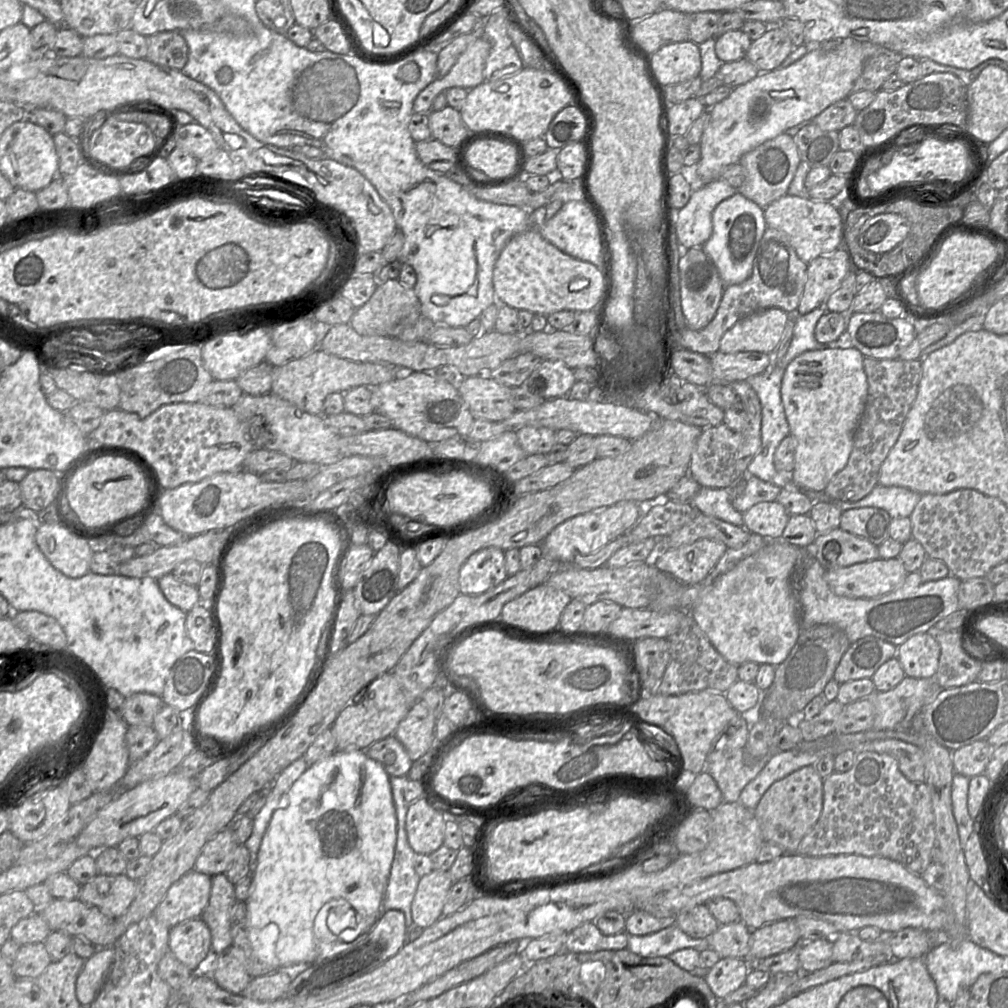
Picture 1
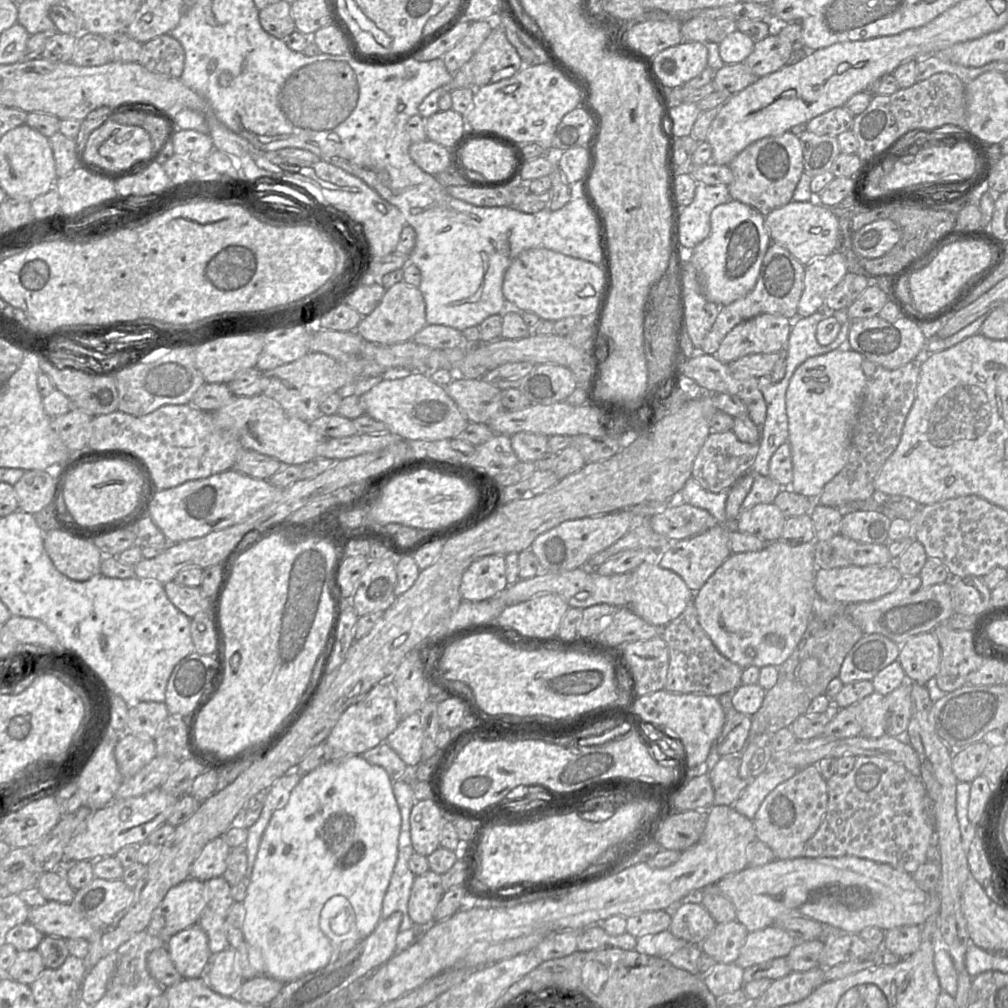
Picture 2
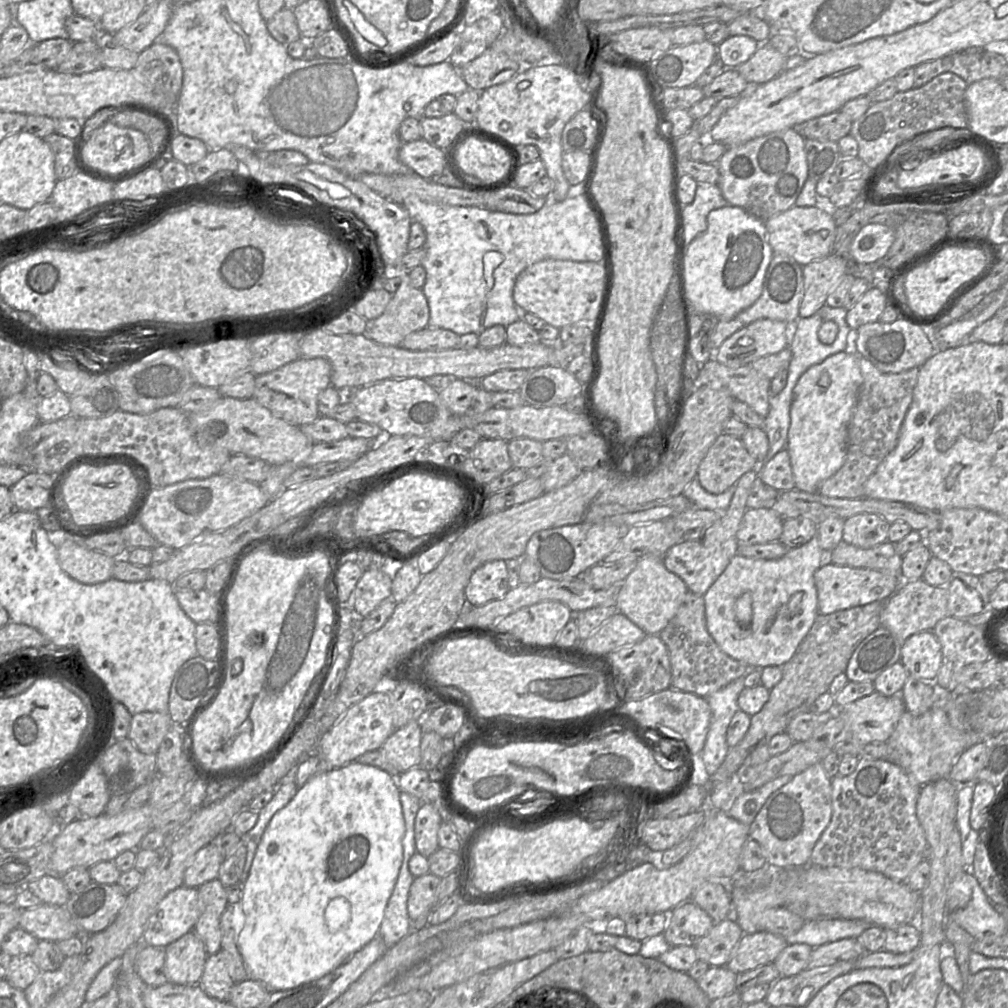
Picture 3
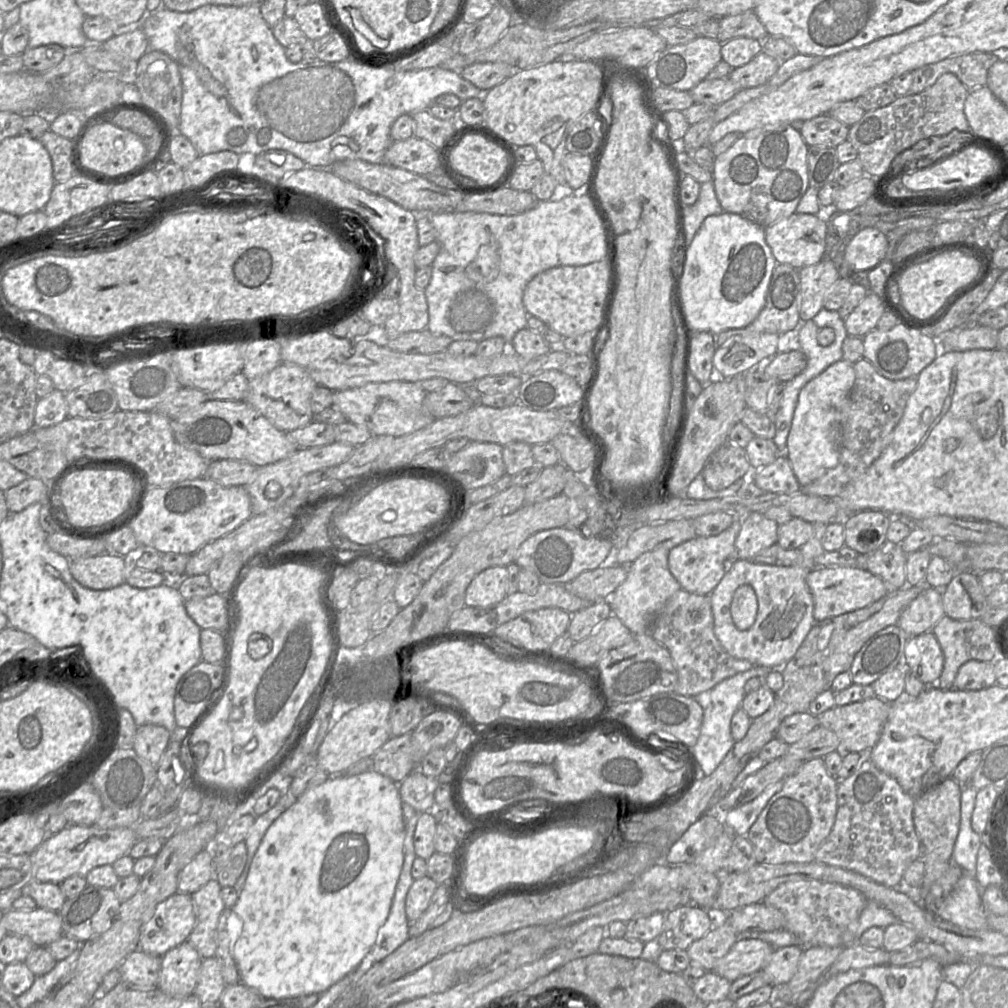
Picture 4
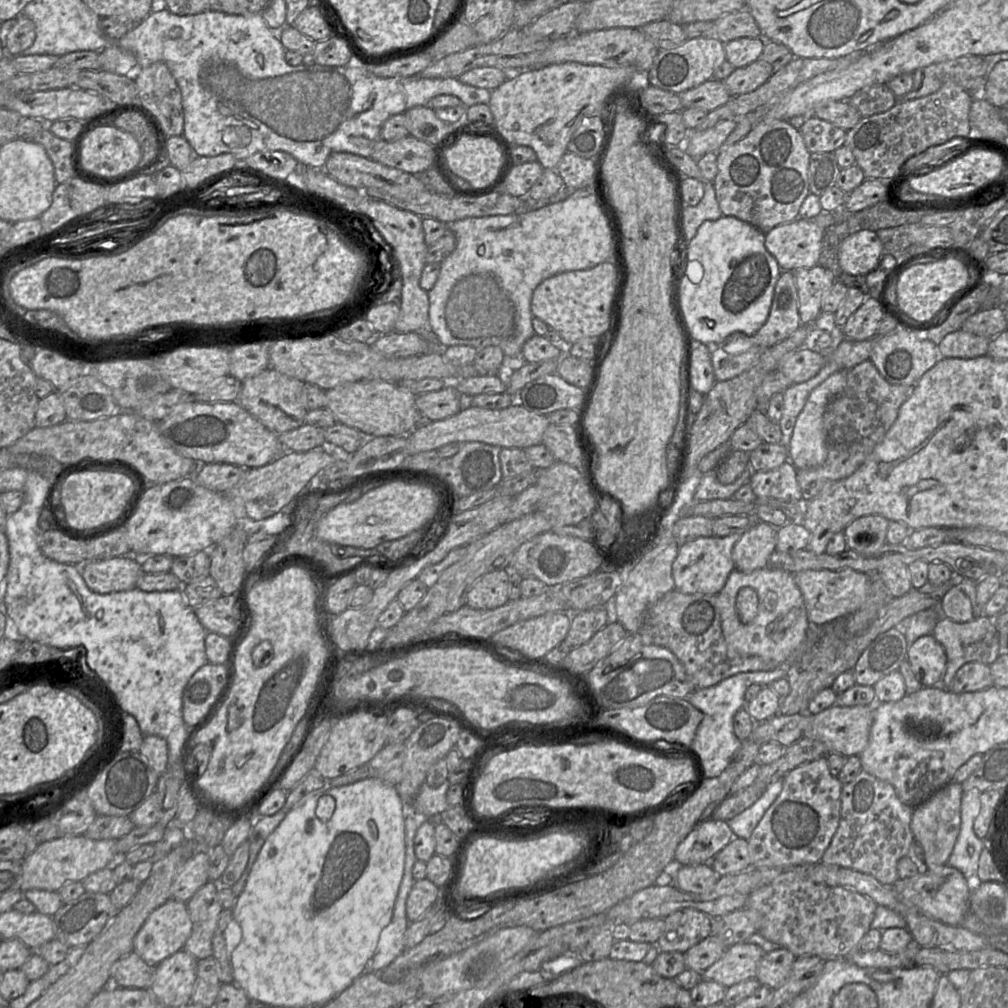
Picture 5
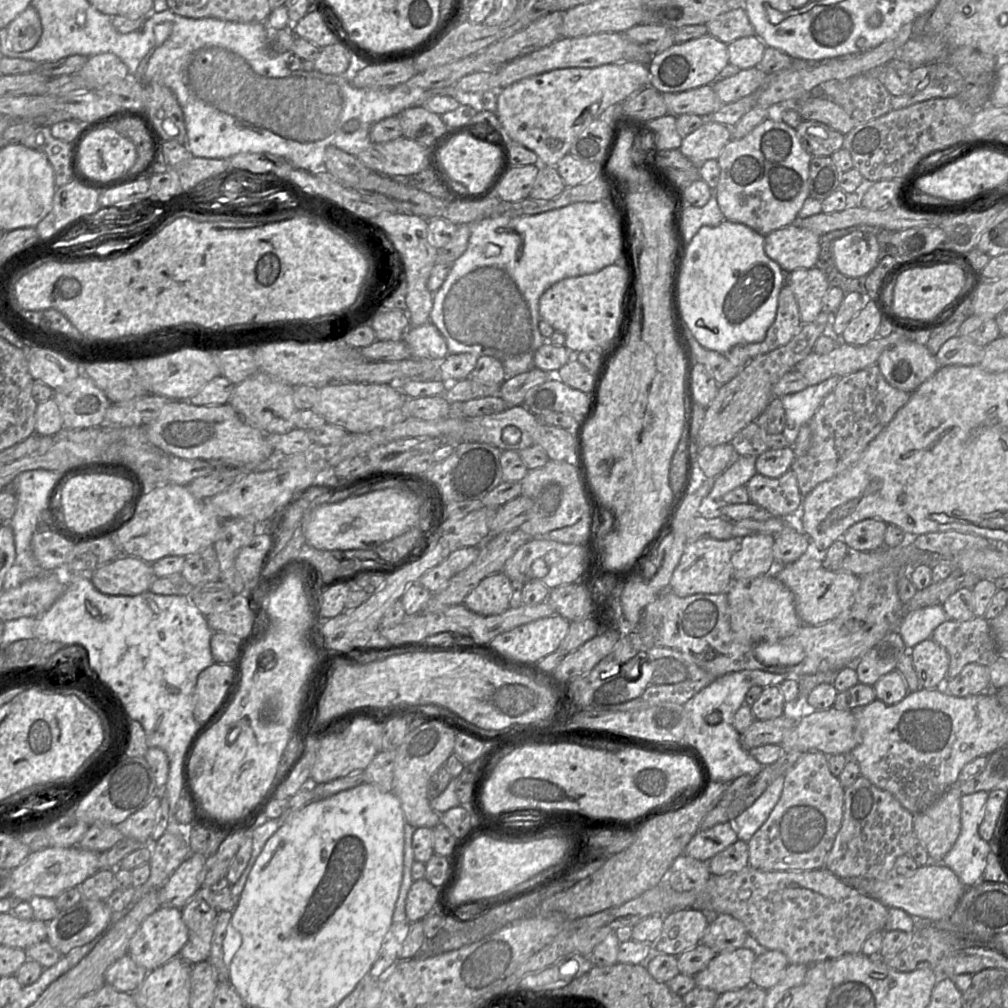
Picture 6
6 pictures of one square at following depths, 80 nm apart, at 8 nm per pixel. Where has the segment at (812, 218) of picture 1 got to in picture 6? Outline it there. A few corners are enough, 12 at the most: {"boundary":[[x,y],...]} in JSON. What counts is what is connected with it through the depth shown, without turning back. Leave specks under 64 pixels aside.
{"boundary":[[798,226],[765,236],[784,273],[816,266],[821,236]]}

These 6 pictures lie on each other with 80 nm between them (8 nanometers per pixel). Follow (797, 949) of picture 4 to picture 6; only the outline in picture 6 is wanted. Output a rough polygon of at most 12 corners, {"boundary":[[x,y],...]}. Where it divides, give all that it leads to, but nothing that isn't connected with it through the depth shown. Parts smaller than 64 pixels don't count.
{"boundary":[[778,950],[757,956],[751,983],[769,990],[783,977],[789,961]]}

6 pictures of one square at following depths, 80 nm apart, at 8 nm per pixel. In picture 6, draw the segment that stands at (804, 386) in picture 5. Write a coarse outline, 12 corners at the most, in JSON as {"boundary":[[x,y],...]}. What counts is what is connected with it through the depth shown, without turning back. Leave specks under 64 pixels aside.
{"boundary":[[832,376],[781,397],[784,437],[793,446],[825,397],[837,386]]}

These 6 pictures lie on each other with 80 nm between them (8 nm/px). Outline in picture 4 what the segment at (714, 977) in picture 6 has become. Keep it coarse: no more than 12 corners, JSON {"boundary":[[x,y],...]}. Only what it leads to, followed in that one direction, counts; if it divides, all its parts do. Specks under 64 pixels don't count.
{"boundary":[[739,937],[712,967],[730,982],[763,969],[766,941]]}

